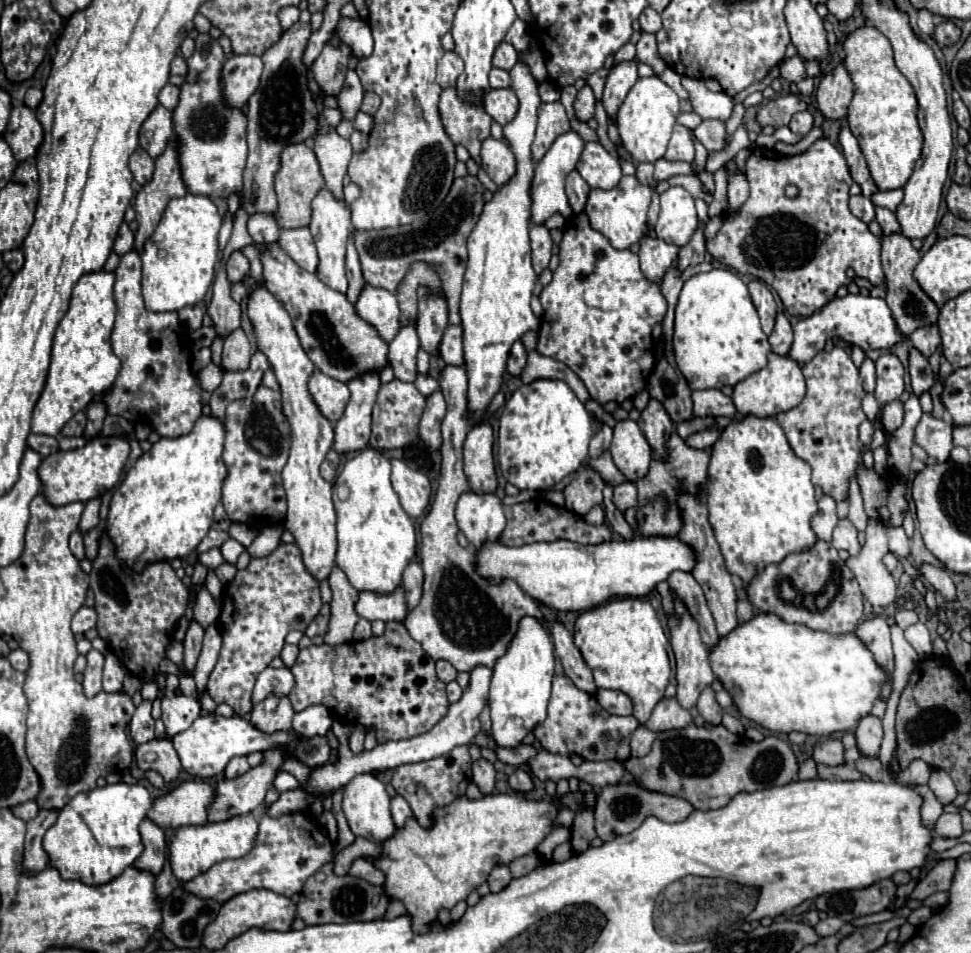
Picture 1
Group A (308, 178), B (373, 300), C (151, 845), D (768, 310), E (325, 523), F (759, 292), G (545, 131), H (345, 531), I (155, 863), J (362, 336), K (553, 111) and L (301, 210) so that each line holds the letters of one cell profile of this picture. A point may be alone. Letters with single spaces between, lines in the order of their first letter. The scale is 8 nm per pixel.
A L
B
C I
D F
E
G K
H
J

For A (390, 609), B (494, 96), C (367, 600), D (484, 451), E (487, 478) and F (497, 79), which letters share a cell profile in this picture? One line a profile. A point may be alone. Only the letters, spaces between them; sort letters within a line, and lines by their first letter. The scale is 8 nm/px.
A C
B
D E
F

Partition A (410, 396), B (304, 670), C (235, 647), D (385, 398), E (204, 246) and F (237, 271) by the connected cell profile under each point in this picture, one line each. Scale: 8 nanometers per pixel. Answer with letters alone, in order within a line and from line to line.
A D
B
C
E
F

